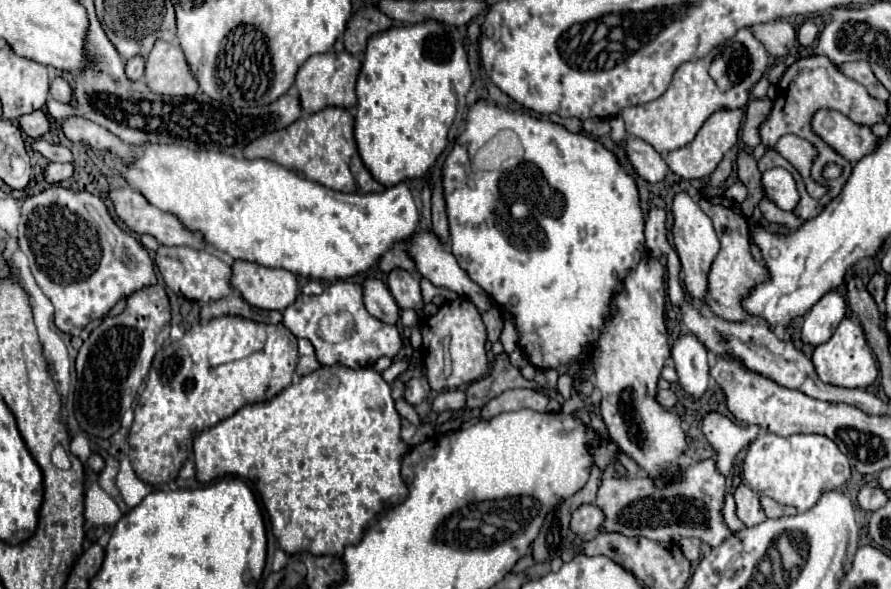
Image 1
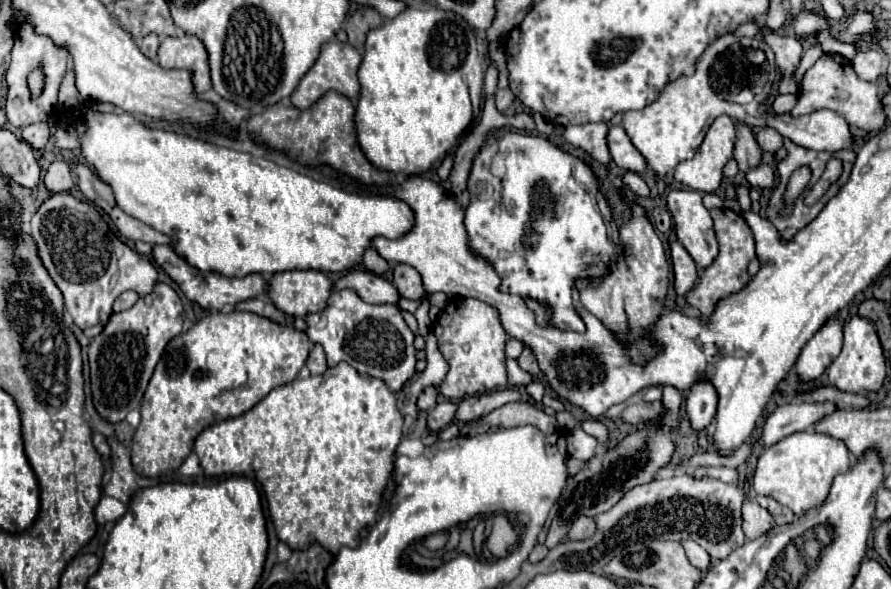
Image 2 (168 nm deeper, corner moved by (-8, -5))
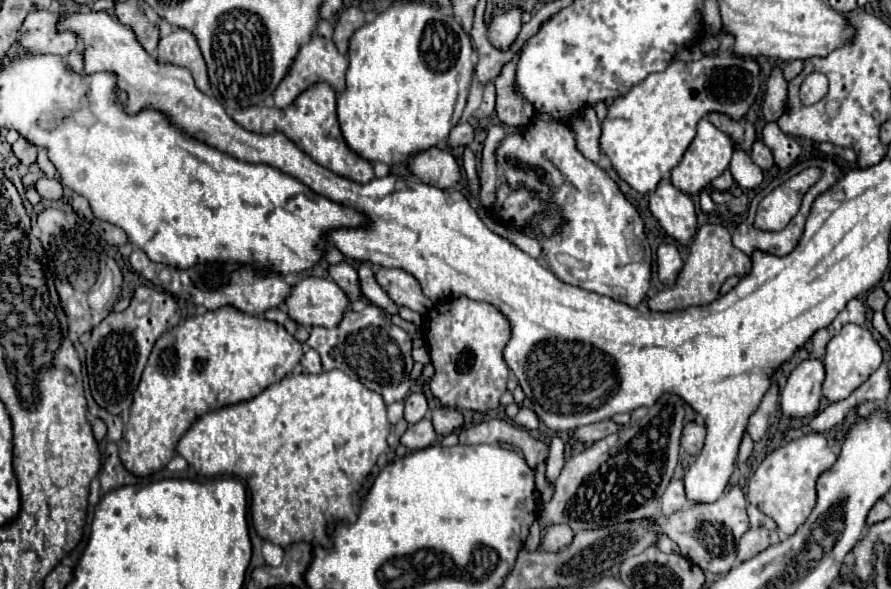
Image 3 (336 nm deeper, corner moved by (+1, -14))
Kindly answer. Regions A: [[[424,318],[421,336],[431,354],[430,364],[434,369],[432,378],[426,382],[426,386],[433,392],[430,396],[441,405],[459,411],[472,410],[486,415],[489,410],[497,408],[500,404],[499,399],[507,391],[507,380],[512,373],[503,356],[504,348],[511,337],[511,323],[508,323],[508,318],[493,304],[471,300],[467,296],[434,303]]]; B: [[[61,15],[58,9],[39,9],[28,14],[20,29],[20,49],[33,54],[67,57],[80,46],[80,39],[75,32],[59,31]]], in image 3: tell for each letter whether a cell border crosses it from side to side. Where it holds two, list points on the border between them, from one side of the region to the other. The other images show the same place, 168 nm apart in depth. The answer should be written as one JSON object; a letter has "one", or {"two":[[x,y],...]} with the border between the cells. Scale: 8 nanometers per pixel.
{"A":"one","B":"one"}

